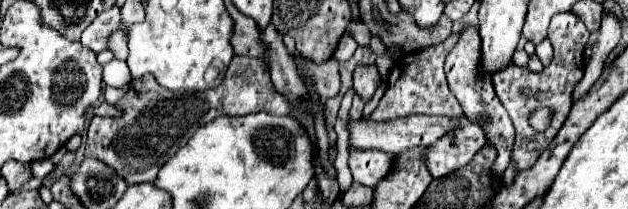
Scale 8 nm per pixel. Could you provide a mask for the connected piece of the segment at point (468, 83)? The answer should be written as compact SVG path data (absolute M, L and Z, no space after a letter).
M466 26L460 34L458 44L454 46L454 50L446 58L446 78L448 78L450 90L454 92L458 102L462 104L464 114L484 130L486 142L496 148L498 156L494 160L490 176L500 180L500 176L504 174L504 170L510 164L510 152L512 152L512 142L514 142L514 126L512 126L512 120L510 120L508 112L504 110L504 106L496 98L490 76L482 70L482 50L480 50L480 46L482 46L482 42L480 42L480 36L478 36L478 28L476 26Z

